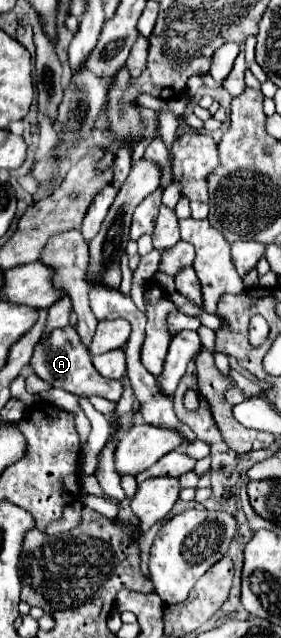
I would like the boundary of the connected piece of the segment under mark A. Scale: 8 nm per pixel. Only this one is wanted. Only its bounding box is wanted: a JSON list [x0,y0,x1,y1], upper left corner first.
[31,326,123,402]

